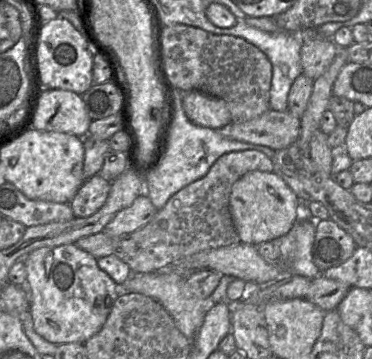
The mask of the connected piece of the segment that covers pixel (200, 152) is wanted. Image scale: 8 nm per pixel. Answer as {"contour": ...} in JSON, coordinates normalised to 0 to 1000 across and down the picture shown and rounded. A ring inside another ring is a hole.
{"contour":[[[470,251],[462,265],[462,323],[454,345],[454,357],[444,382],[444,393],[438,401],[435,415],[425,426],[422,437],[401,451],[390,468],[390,540],[401,549],[409,568],[430,585],[438,579],[454,554],[478,532],[484,532],[497,518],[508,515],[511,510],[543,496],[556,485],[565,465],[575,457],[575,451],[594,437],[599,429],[616,423],[637,423],[637,421],[656,421],[656,418],[688,418],[710,426],[723,440],[731,440],[739,429],[739,418],[728,415],[726,409],[707,407],[707,404],[688,404],[648,393],[634,393],[605,382],[591,359],[570,359],[556,354],[543,354],[516,343],[500,323],[492,298],[489,298],[489,267],[492,256],[487,251]]]}

